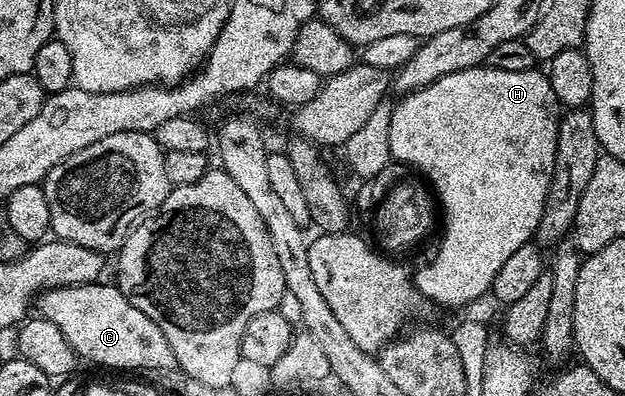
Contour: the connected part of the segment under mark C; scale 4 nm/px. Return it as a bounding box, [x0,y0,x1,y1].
[37,281,175,371]

